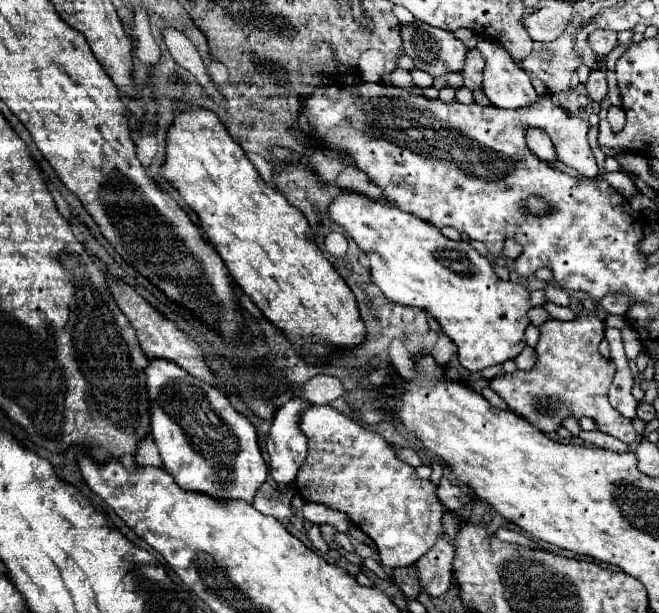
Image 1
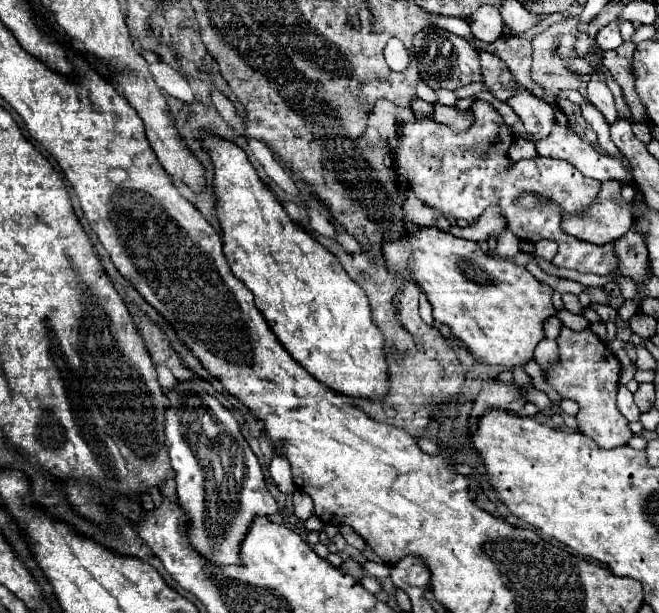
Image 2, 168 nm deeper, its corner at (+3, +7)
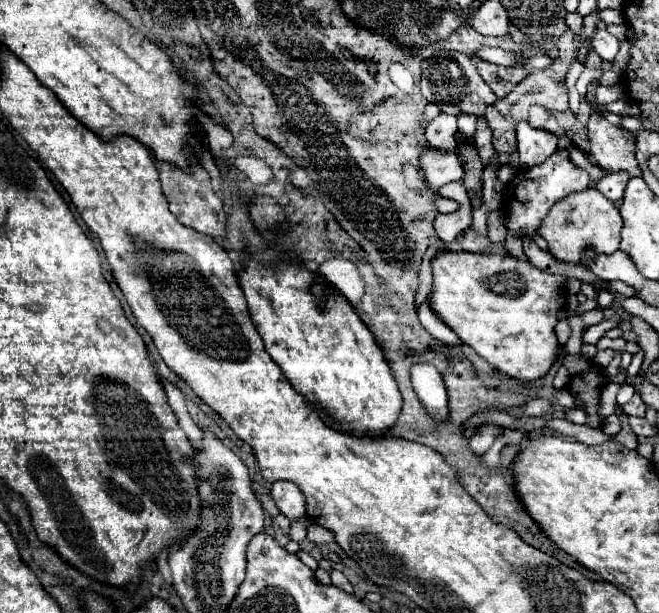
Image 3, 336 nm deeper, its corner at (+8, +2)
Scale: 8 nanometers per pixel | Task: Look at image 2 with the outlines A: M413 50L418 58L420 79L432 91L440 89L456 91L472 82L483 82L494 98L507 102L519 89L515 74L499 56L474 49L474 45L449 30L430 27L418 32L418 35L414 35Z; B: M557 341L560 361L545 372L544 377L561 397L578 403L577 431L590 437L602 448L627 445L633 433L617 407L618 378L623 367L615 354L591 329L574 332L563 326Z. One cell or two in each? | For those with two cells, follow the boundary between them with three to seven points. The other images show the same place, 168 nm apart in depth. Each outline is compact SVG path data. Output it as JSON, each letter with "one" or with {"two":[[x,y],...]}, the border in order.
{"A":{"two":[[479,51],[478,57],[483,81]]},"B":"one"}

